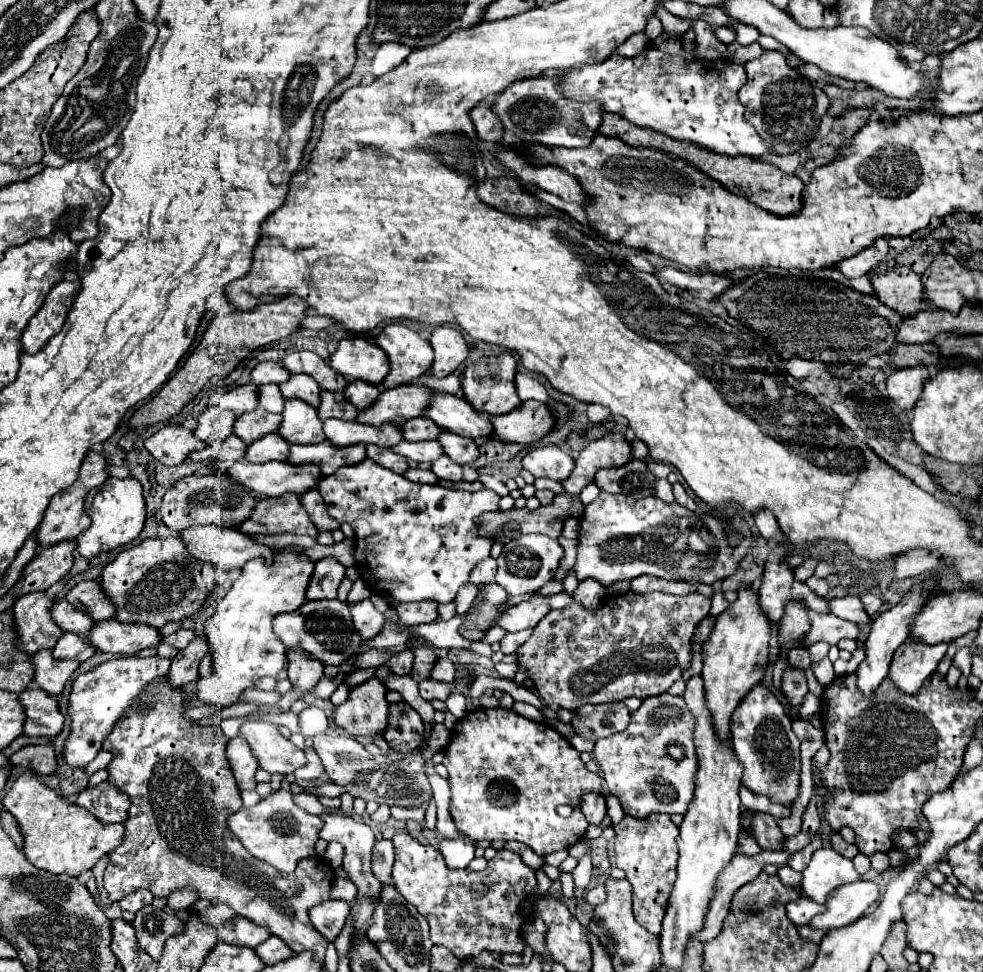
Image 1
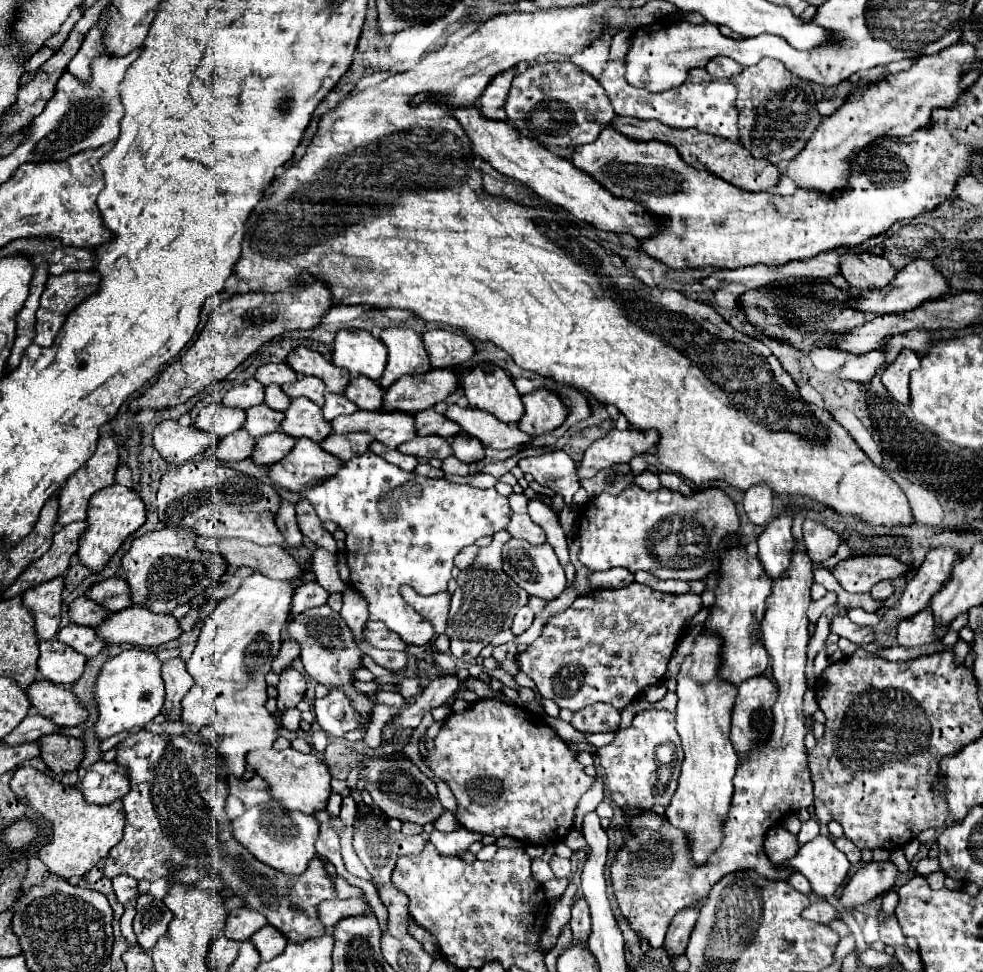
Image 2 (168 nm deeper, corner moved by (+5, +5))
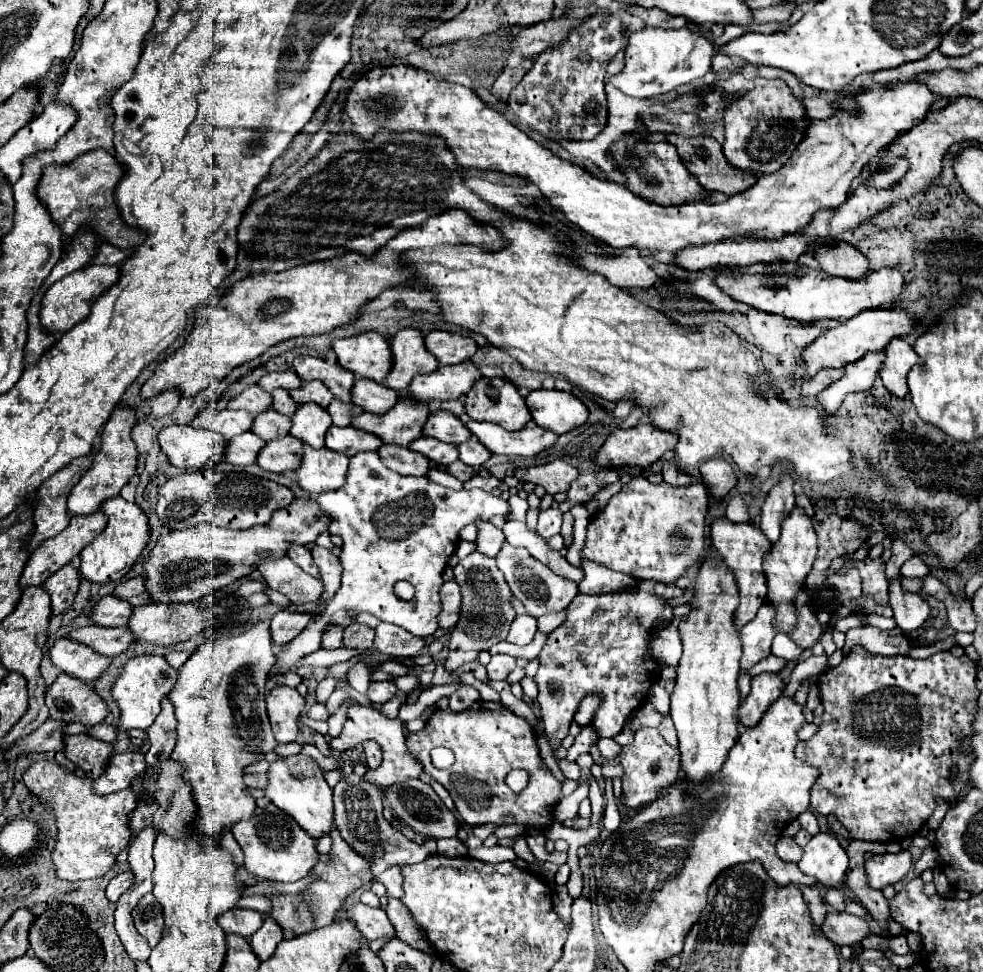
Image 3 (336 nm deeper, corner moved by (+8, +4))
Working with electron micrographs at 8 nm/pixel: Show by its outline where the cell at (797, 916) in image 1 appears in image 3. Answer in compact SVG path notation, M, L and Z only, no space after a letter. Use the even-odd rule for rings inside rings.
M830 911L822 923L822 933L836 943L838 947L842 945L854 945L862 941L868 933L868 925L864 919L854 917L850 913L838 913Z

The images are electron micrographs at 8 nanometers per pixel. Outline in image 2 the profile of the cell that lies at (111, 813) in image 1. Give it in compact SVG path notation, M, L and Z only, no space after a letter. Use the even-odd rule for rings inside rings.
M95 762L89 768L79 768L77 788L91 804L111 804L129 792L127 768L117 762Z

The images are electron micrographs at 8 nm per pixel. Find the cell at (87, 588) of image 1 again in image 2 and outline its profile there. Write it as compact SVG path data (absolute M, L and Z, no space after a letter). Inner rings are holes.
M123 578L103 580L103 582L95 584L87 596L111 612L119 612L119 610L131 606L131 590Z

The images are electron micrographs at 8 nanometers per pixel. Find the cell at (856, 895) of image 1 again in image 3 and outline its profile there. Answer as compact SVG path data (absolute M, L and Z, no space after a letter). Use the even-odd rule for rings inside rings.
M900 851L896 855L882 853L868 859L864 867L868 875L868 885L874 889L884 889L888 885L898 883L910 871L912 857L908 851Z

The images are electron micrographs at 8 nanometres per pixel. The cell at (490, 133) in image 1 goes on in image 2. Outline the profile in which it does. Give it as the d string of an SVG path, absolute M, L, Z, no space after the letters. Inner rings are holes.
M517 68L509 70L509 74L497 74L493 82L485 88L485 94L481 94L481 110L491 120L505 120L505 98L509 94L509 86L517 74Z

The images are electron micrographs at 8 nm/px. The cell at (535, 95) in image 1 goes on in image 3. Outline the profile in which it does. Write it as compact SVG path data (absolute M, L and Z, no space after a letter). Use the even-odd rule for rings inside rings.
M598 13L576 27L566 43L540 53L532 69L510 93L508 107L516 121L556 143L594 139L606 125L604 75L608 61L622 49L624 29L618 17Z

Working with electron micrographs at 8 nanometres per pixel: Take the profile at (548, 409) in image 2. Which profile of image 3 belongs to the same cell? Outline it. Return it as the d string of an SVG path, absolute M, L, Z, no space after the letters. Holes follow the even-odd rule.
M530 391L530 395L526 397L526 405L530 409L532 421L538 427L554 431L556 435L568 433L574 427L584 425L588 419L586 405L572 393L564 391Z

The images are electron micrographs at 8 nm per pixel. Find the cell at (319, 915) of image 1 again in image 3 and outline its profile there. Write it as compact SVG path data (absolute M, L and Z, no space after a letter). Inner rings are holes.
M352 903L346 909L346 917L356 925L356 929L370 941L378 937L394 937L394 927L388 919L388 915L382 909L368 907L364 903Z

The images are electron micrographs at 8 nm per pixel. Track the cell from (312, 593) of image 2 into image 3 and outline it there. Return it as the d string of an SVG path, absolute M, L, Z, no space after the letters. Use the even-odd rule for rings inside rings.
M284 609L284 611L276 613L272 617L272 625L270 625L274 645L290 643L296 635L300 635L304 631L304 627L310 623L310 619L312 619L312 613L308 613L308 611L292 613L292 611Z

